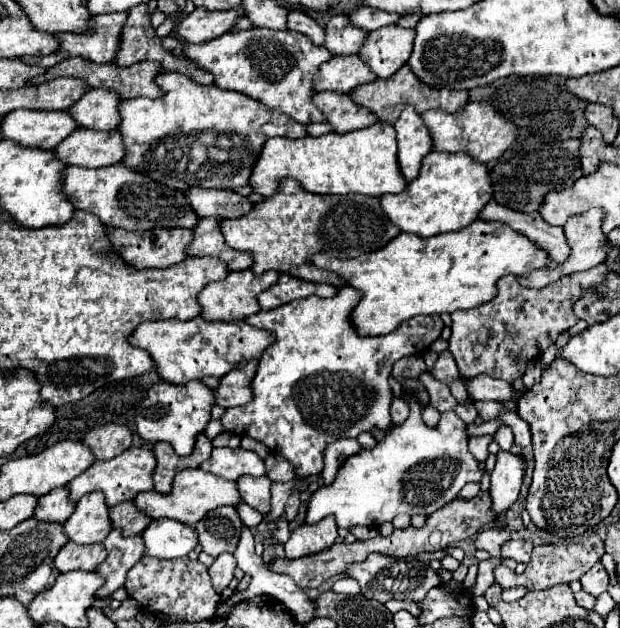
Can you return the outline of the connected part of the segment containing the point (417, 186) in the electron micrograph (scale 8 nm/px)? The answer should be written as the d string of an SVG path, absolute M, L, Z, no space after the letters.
M429 152L421 162L419 176L411 180L403 192L383 194L379 202L387 218L397 228L427 238L469 226L479 216L481 208L491 200L491 196L493 190L485 164L473 162L465 152Z

